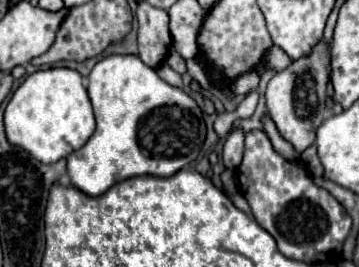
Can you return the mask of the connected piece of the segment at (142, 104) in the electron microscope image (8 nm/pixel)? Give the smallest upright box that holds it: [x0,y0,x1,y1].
[68,55,204,197]

